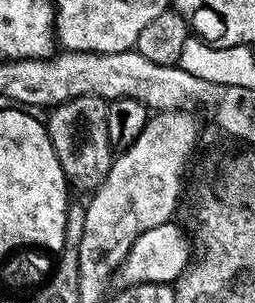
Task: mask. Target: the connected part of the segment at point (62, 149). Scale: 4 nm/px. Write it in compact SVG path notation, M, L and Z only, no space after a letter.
M79 96L52 107L50 114L53 115L47 118L49 139L51 139L53 146L57 149L57 154L61 157L66 175L69 175L74 183L82 182L85 186L96 188L108 176L109 170L113 166L115 161L115 146L108 138L108 106L109 102L99 96Z

